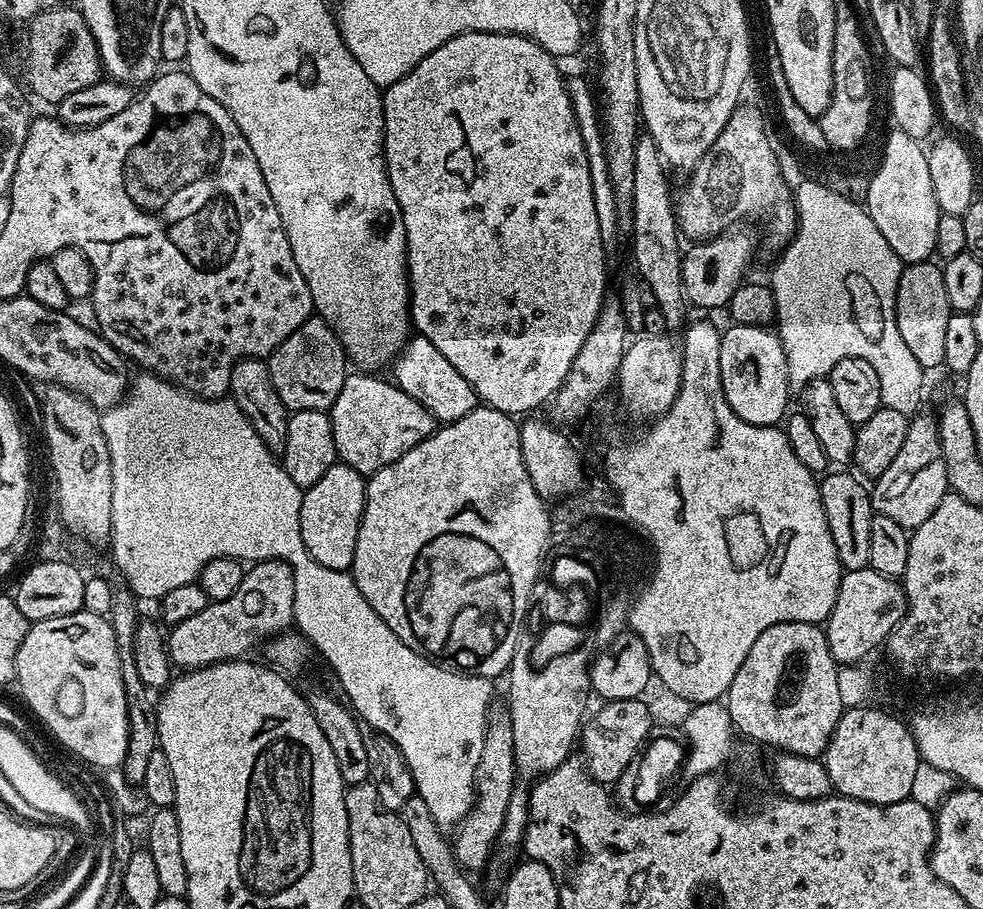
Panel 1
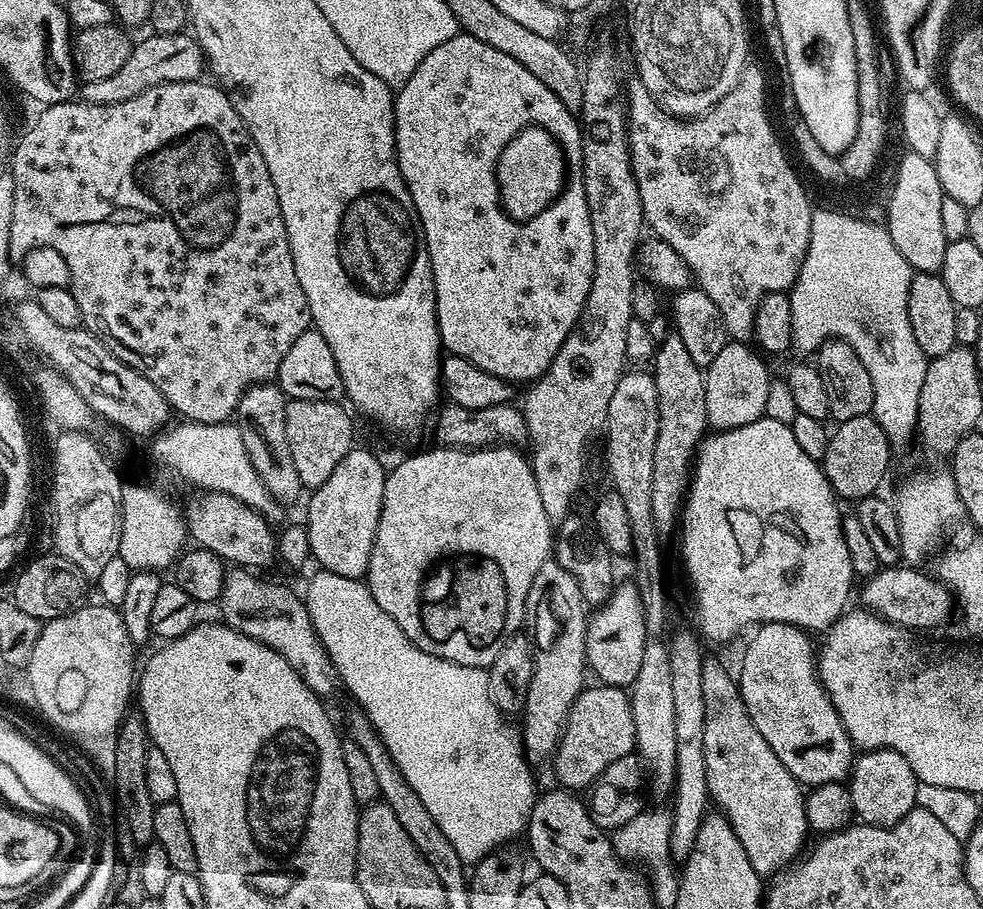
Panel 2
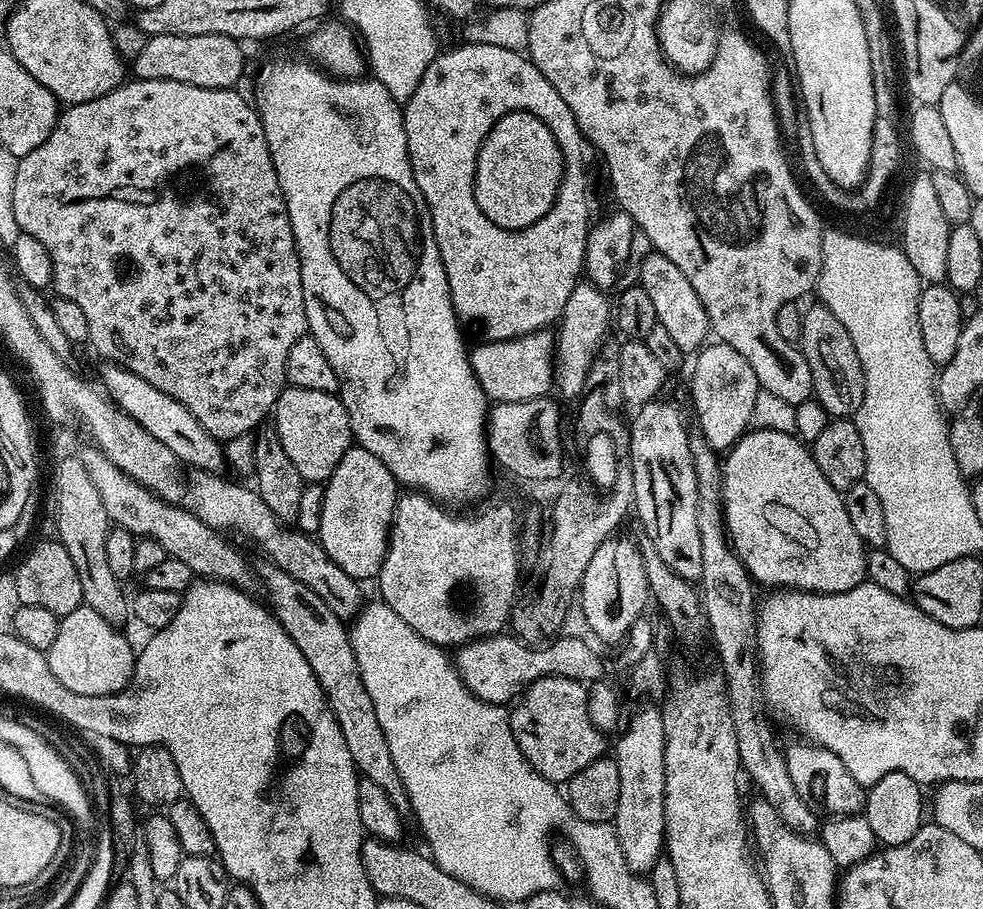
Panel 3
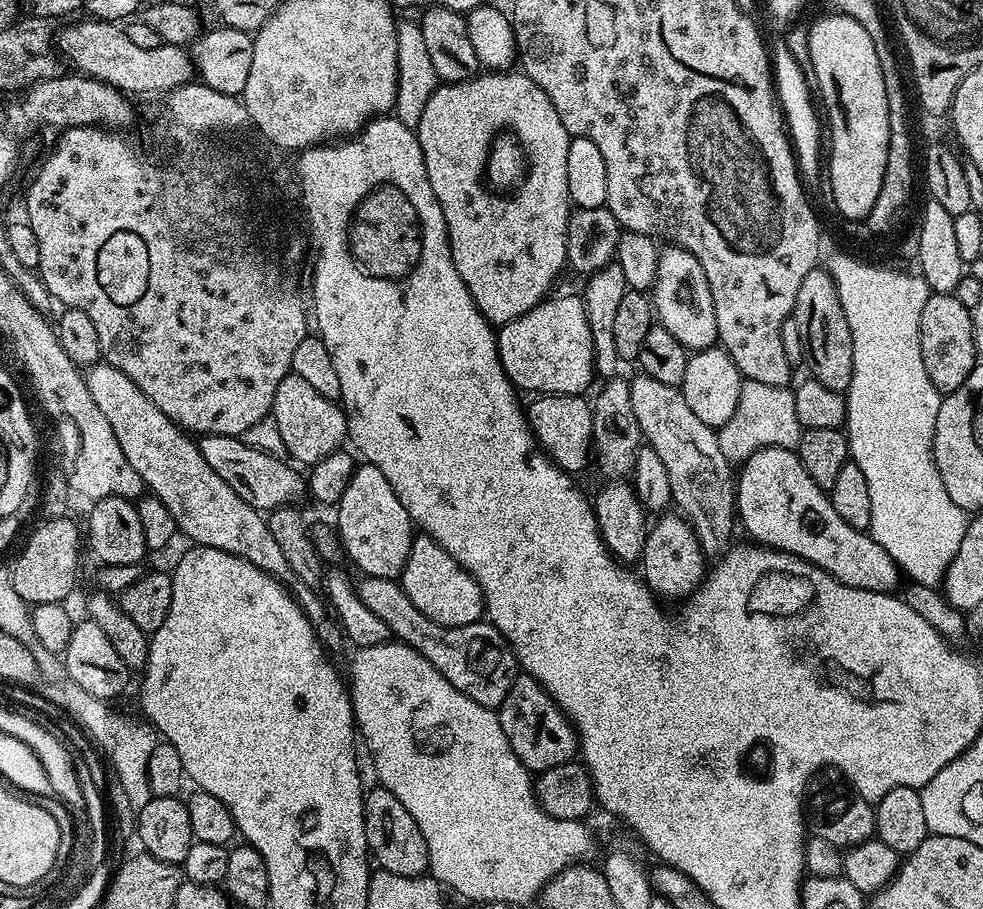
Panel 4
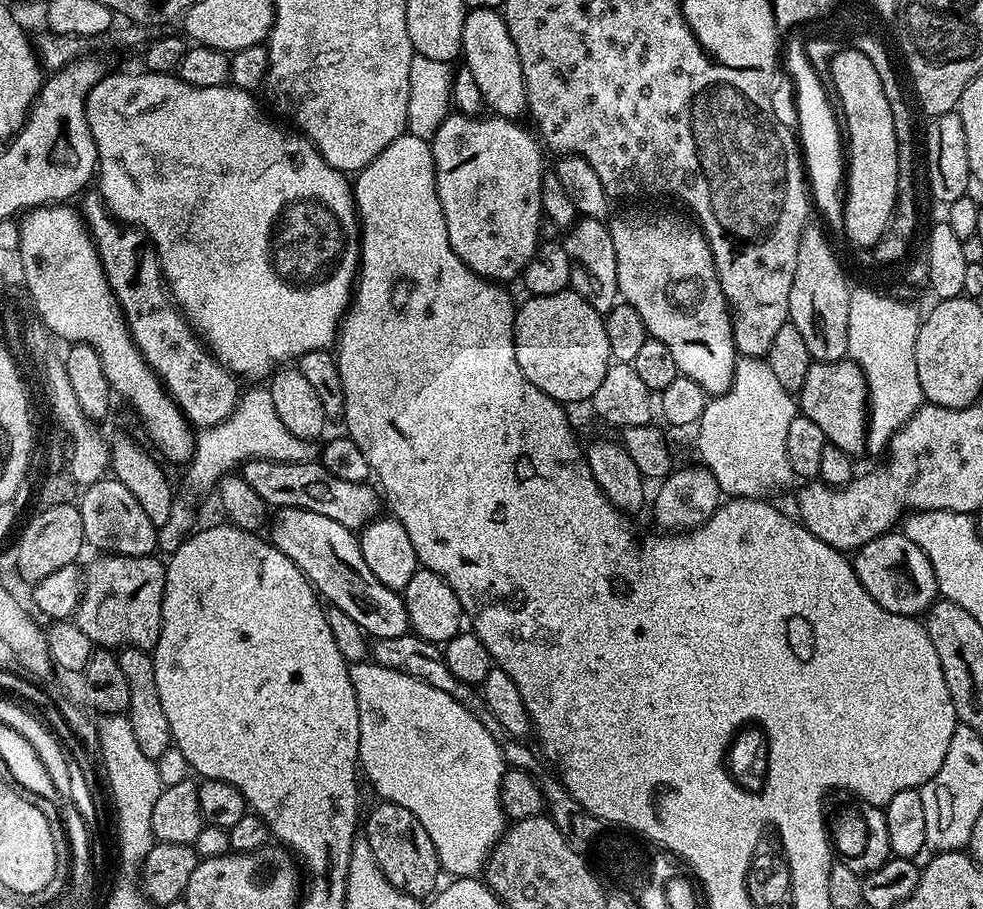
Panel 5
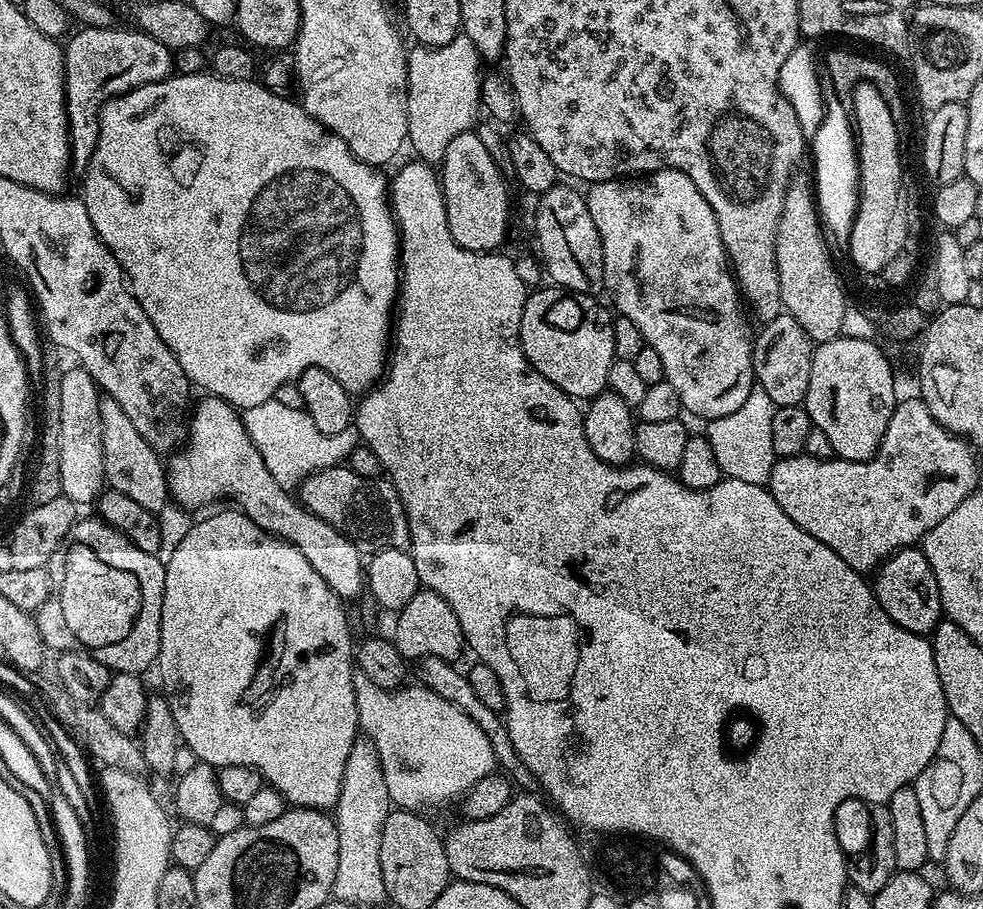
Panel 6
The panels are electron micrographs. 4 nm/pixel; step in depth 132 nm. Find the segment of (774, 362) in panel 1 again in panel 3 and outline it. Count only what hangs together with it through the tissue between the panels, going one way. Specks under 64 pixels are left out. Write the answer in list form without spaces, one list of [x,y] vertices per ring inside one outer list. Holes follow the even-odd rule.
[[[719,342],[709,343],[695,353],[696,365],[692,368],[692,408],[696,411],[696,420],[700,423],[699,435],[717,453],[727,453],[749,431],[754,414],[754,402],[762,391],[758,378],[754,378],[754,370],[738,350]]]

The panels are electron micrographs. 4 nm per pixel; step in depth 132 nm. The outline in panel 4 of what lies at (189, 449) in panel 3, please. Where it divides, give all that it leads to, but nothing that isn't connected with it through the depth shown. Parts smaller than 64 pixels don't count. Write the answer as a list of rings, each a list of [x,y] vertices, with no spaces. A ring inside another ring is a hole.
[[[202,436],[198,443],[210,470],[214,470],[214,474],[218,474],[218,478],[222,478],[242,502],[261,510],[271,510],[292,506],[300,502],[296,500],[305,499],[305,473],[291,463],[283,464],[285,461],[281,457],[250,447],[239,436]]]

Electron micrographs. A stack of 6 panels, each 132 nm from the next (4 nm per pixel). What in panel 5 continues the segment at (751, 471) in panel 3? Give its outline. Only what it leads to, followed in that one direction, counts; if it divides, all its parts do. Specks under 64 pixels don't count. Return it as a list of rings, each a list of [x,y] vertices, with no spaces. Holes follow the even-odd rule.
[[[893,530],[866,542],[866,546],[857,548],[851,557],[852,569],[856,571],[858,582],[890,614],[919,617],[927,613],[928,609],[936,603],[936,579],[934,566],[930,566],[930,558],[903,531]]]

